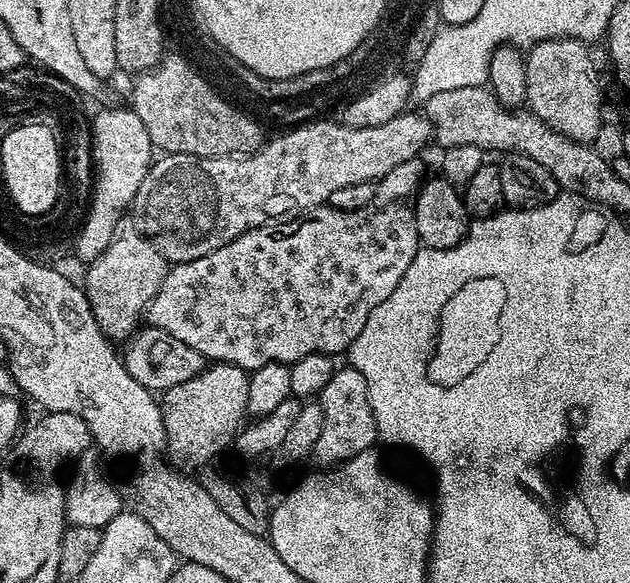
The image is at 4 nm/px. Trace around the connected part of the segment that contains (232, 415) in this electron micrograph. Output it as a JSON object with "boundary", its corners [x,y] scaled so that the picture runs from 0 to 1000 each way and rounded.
{"boundary":[[[333,623],[308,648],[259,672],[254,693],[268,775],[283,784],[308,784],[314,801],[338,792],[359,763],[359,743],[376,744],[392,720],[395,655],[392,635]]]}

